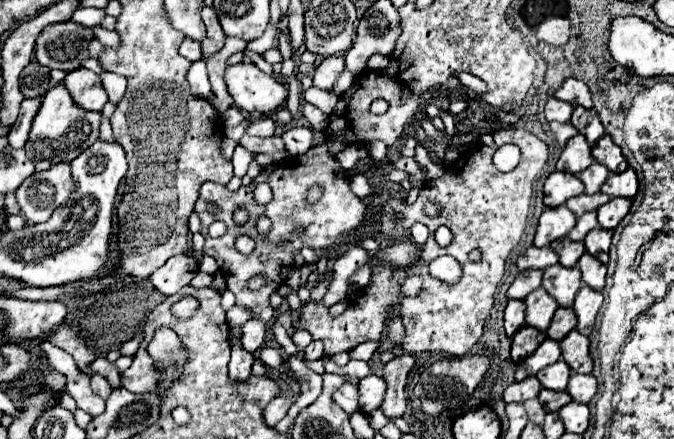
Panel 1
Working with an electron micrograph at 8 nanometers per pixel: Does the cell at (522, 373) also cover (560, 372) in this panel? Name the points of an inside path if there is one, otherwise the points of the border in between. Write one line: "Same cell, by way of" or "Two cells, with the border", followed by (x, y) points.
Two cells, with the border (537, 376), (537, 373), (541, 371), (541, 369), (547, 368), (549, 365), (555, 364), (557, 361), (559, 361), (559, 359), (562, 358)

